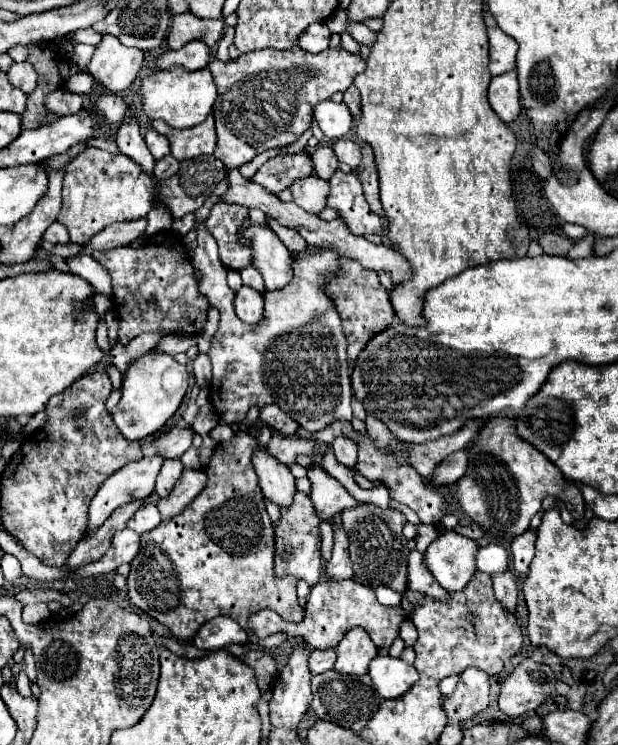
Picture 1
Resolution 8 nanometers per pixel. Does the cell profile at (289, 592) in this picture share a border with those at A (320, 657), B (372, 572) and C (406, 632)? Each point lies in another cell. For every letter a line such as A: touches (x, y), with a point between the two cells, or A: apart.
A: apart
B: apart
C: apart

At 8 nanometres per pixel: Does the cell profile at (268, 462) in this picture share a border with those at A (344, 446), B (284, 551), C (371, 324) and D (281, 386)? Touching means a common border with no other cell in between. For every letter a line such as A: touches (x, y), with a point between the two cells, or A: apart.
A: apart
B: touches (291, 501)
C: apart
D: apart

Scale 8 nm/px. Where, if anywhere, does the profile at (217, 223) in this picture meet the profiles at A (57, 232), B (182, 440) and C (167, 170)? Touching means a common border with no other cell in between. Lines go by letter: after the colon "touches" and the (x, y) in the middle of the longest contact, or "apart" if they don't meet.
A: apart
B: apart
C: apart

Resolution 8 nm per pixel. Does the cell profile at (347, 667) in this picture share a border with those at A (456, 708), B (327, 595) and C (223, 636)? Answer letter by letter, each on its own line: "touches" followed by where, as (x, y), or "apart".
A: apart
B: touches (363, 630)
C: apart

